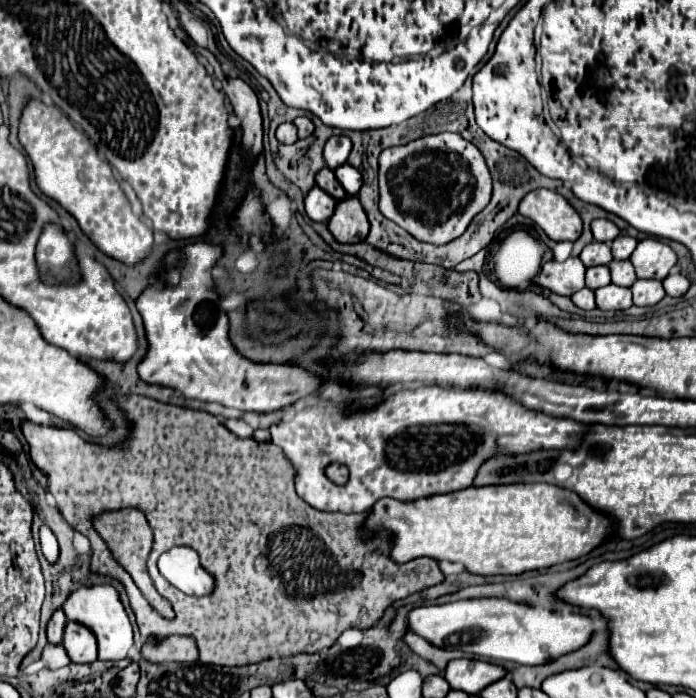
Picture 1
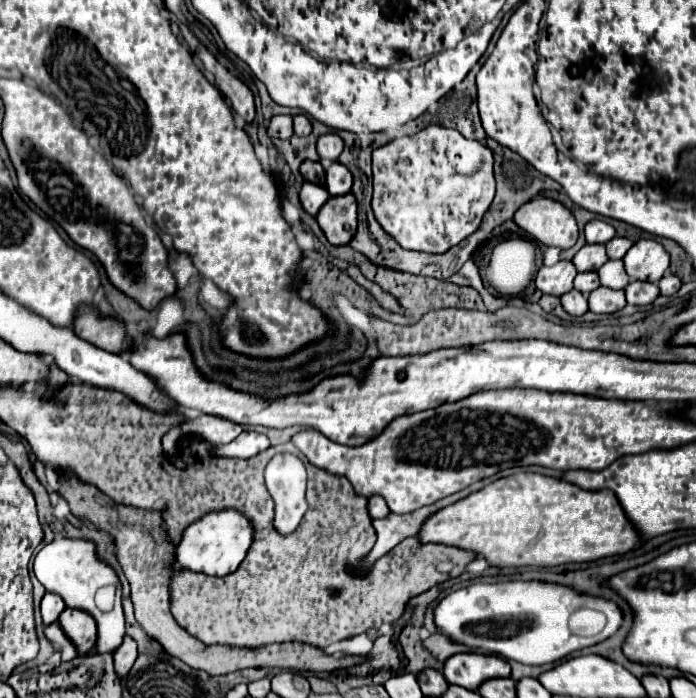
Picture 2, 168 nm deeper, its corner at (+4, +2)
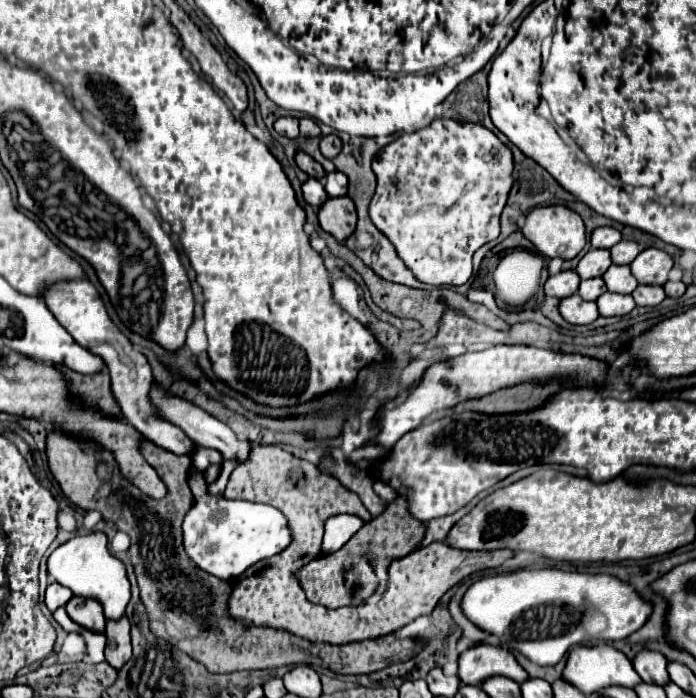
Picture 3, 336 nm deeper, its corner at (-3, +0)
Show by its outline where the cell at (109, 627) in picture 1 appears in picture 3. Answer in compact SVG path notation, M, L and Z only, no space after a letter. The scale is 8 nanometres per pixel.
M104 532L74 536L58 546L48 558L48 576L50 580L70 588L76 596L98 600L104 606L106 618L110 620L118 620L130 600L130 582L126 578L126 568L118 558L110 554L108 538Z

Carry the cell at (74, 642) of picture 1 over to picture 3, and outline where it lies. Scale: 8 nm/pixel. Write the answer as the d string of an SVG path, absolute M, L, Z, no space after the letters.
M72 596L72 600L66 604L66 612L80 626L94 630L94 632L104 632L106 618L104 618L100 602L96 602L94 598Z

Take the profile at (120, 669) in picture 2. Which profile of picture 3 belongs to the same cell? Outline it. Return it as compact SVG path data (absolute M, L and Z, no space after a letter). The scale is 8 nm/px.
M124 614L124 618L118 618L116 622L106 622L106 662L112 668L122 668L132 658L132 646L130 646L130 622Z

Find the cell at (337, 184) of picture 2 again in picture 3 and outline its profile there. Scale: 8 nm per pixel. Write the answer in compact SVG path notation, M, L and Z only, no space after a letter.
M330 172L330 174L326 174L324 188L326 188L326 194L330 198L344 196L348 192L348 178L344 174L340 174L340 172Z

